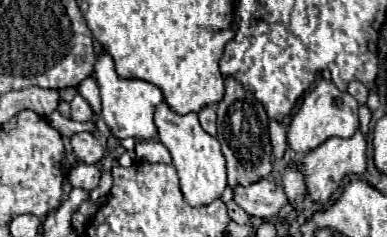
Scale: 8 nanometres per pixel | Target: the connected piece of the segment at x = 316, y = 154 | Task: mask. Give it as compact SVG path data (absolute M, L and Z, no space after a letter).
M358 129L348 139L340 139L340 137L326 139L320 147L316 147L316 151L310 151L304 155L300 169L306 175L308 195L312 197L312 201L326 203L346 175L350 175L350 173L358 175L358 173L366 171L366 137L364 137L364 133Z

